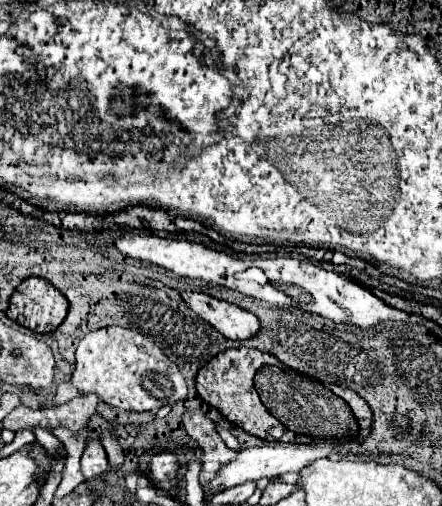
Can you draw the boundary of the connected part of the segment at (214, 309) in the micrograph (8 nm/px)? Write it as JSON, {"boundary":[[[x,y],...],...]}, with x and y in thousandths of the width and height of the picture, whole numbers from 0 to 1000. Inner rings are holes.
{"boundary":[[[412,577],[412,589],[448,625],[520,672],[561,672],[588,656],[588,632],[520,597],[489,593],[457,577]]]}

